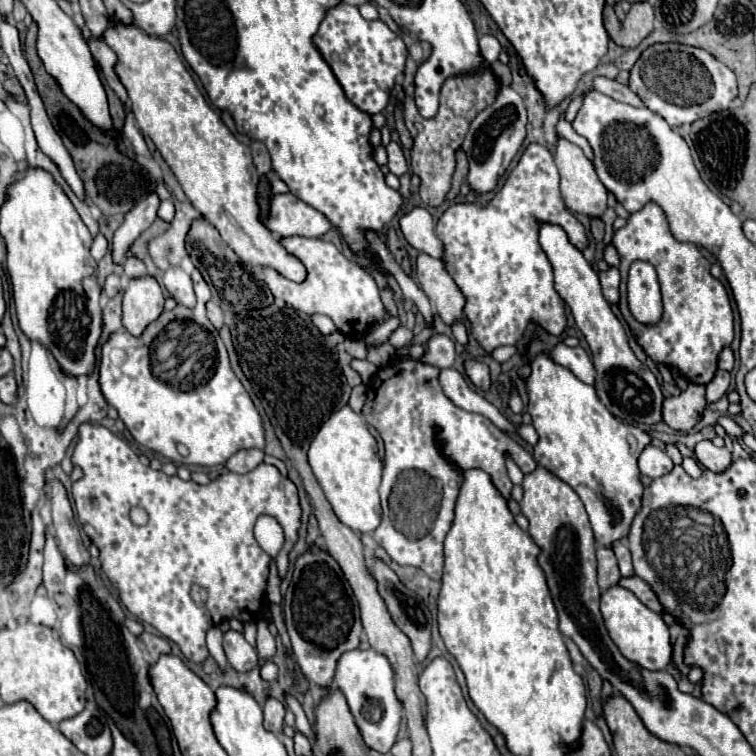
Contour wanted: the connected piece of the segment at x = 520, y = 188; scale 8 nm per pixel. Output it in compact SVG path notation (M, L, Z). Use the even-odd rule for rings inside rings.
M527 145L517 167L511 171L503 189L495 193L489 205L485 207L467 205L467 203L453 205L441 215L435 227L435 233L445 249L443 253L445 269L453 277L457 287L463 291L463 295L467 297L467 305L463 313L465 319L471 323L471 335L483 345L487 353L491 353L495 347L501 345L515 345L525 333L529 321L537 321L551 335L561 335L565 331L567 319L563 311L563 299L553 289L553 269L537 241L537 231L539 231L537 221L549 221L561 225L575 247L579 249L587 247L587 235L583 225L567 211L561 199L559 173L551 153L543 145Z

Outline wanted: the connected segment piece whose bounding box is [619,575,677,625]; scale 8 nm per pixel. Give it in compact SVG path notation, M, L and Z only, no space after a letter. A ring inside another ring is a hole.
M631 575L631 577L621 577L621 581L619 581L619 585L621 587L625 587L625 589L629 589L643 605L647 605L649 609L653 609L653 611L657 611L665 621L667 621L667 625L675 625L677 621L675 621L675 617L671 617L671 615L663 615L661 613L661 605L659 605L659 601L657 601L657 597L655 597L655 593L651 591L651 587L641 579L641 577L637 577L637 575Z

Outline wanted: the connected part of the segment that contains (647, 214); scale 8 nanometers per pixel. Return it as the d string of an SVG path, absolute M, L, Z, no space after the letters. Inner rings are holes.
M649 203L641 211L633 213L627 219L627 225L613 235L613 245L621 255L621 299L619 309L633 331L637 343L657 365L677 369L681 377L689 383L707 385L717 371L717 357L733 341L733 311L729 297L719 279L713 279L709 273L711 263L699 253L693 243L679 243L673 239L667 227L663 211ZM633 261L649 261L659 277L661 295L663 295L663 319L655 327L643 327L637 323L628 308L627 280L629 265Z

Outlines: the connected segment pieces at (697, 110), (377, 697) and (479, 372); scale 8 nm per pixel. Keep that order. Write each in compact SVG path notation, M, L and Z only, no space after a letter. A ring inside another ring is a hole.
M655 43L647 47L635 61L629 77L629 89L655 113L659 113L671 127L705 119L713 113L725 111L737 99L735 73L717 61L705 49L681 43Z
M373 649L347 651L341 655L335 673L335 687L347 697L349 709L361 729L363 741L381 753L387 753L397 739L399 723L401 723L401 703L393 693L393 669L385 655L375 653Z
M469 361L469 363L465 363L465 369L467 369L469 379L471 379L477 387L483 387L483 389L489 387L489 367L487 367L487 365L477 363L477 361Z

